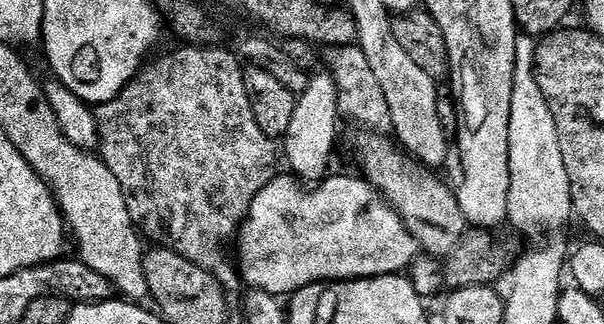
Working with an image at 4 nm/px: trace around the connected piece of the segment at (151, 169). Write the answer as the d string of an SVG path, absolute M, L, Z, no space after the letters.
M185 44L180 48L182 50L177 50L174 54L159 59L158 62L150 61L137 77L131 79L122 88L119 96L100 103L96 107L99 157L107 164L107 168L111 168L111 172L115 172L115 180L119 180L119 188L123 188L123 200L127 200L127 212L131 212L131 220L138 231L148 241L150 238L158 247L173 250L179 256L191 260L191 264L195 264L199 270L205 270L214 275L217 283L226 292L233 292L233 290L242 289L243 283L236 269L221 270L225 266L225 245L228 242L230 245L231 239L249 217L249 209L255 196L259 196L259 192L263 192L263 188L267 188L267 184L271 184L273 177L278 174L277 154L279 158L279 150L278 147L277 150L273 147L276 146L274 139L268 138L263 128L255 124L255 112L251 108L251 100L247 96L245 87L245 70L236 53L232 49L220 50L217 44Z

